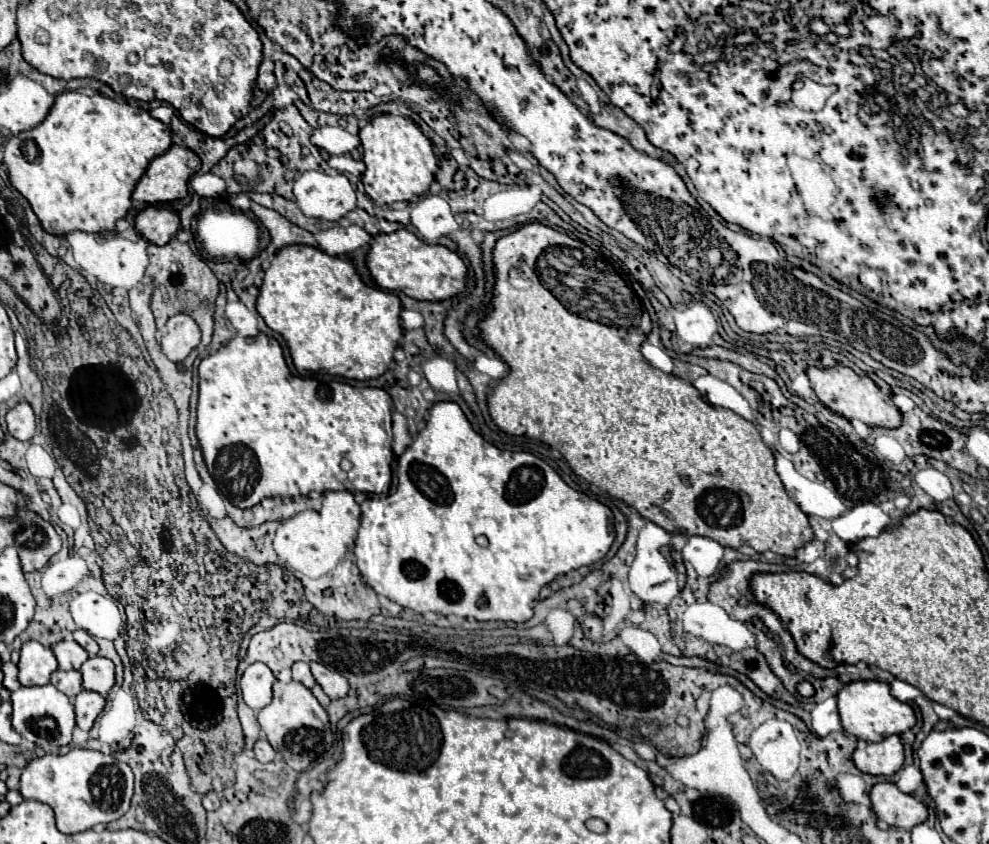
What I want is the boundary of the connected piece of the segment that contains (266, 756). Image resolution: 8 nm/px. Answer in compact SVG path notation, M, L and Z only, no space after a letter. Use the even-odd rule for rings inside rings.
M260 733L260 739L254 743L254 755L260 763L270 763L270 761L278 759L278 753L272 749L272 745L264 737L264 733Z

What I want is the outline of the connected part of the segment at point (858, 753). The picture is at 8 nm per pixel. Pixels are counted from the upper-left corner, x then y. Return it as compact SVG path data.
M890 735L880 743L868 743L866 749L858 747L852 753L852 761L860 773L892 777L904 763L904 747L898 735Z

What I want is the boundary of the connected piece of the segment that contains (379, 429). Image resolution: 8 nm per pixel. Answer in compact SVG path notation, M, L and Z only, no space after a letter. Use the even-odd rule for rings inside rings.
M256 335L250 339L234 337L228 345L218 349L216 353L208 355L202 359L200 367L200 397L196 407L196 437L204 455L204 461L208 465L210 475L216 479L220 487L226 487L226 499L234 503L238 509L248 509L258 505L262 499L268 497L298 497L298 495L308 495L310 491L324 493L324 491L360 491L366 494L385 494L390 489L392 481L392 469L390 463L394 460L392 451L392 397L376 387L352 387L340 381L314 381L314 379L300 379L294 377L284 361L282 347L278 345L276 339L270 339L266 335Z

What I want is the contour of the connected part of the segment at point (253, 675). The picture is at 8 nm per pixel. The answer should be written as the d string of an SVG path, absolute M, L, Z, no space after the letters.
M252 663L240 679L240 689L244 703L252 707L254 711L260 711L266 707L272 699L272 683L274 683L272 671L264 663Z

